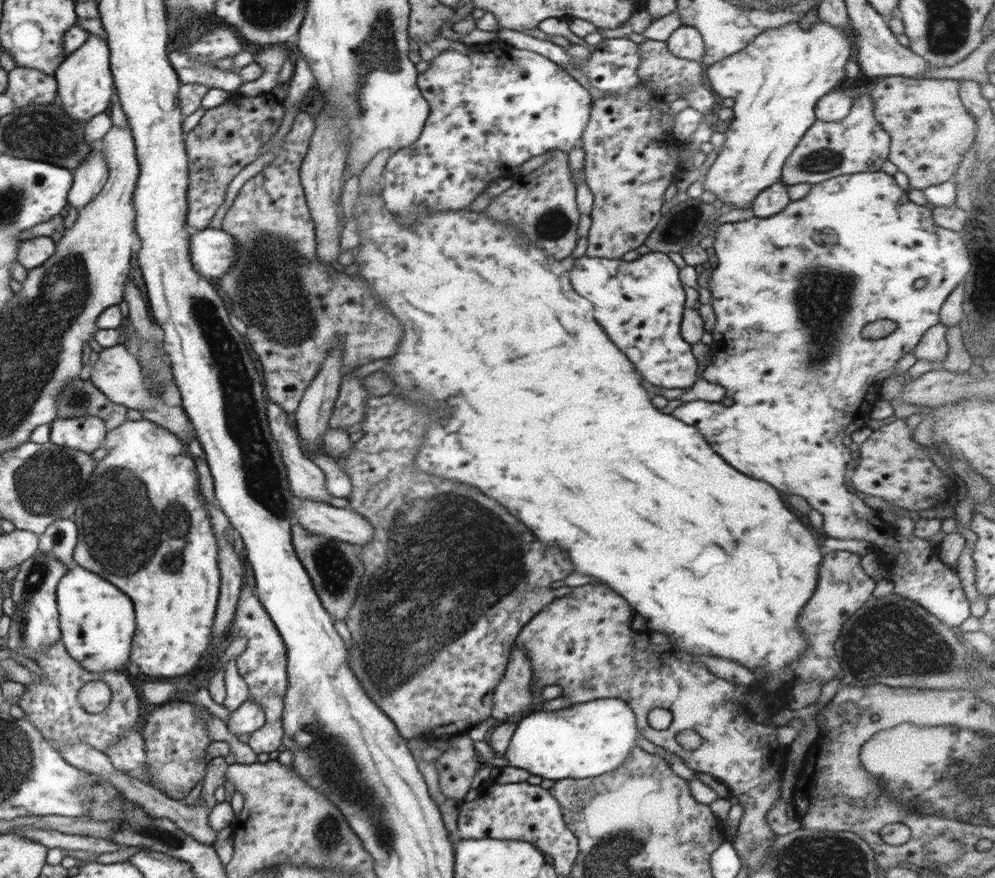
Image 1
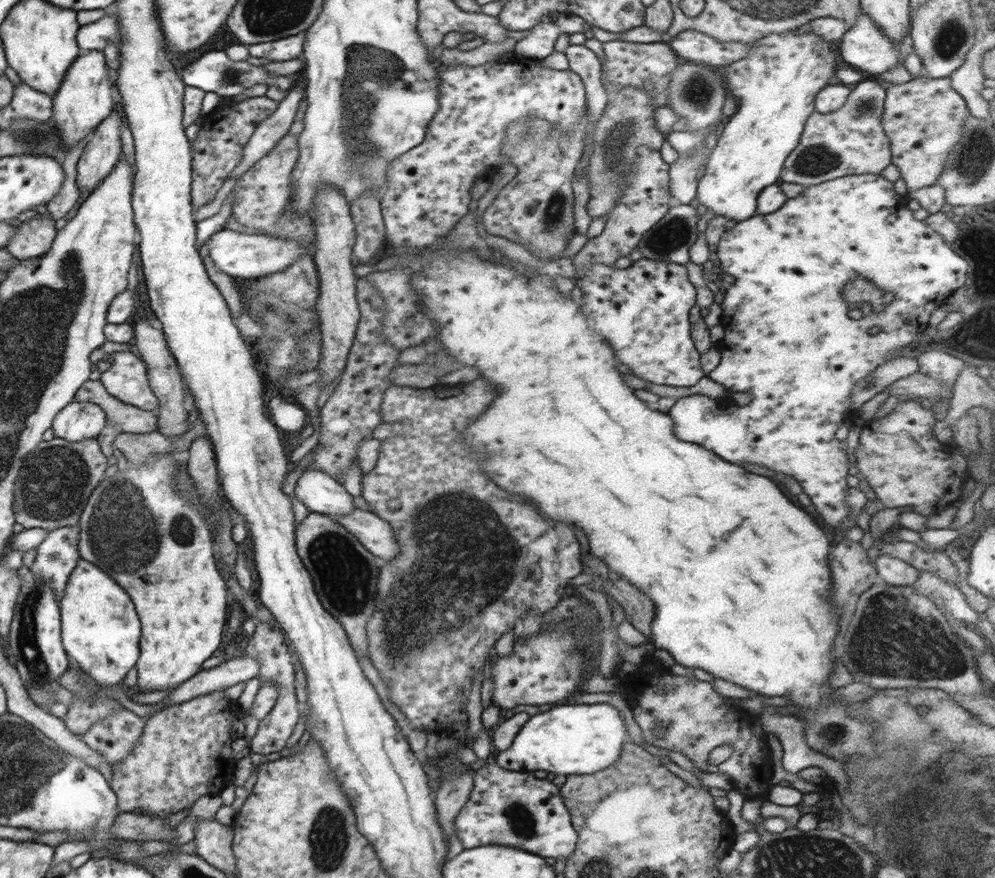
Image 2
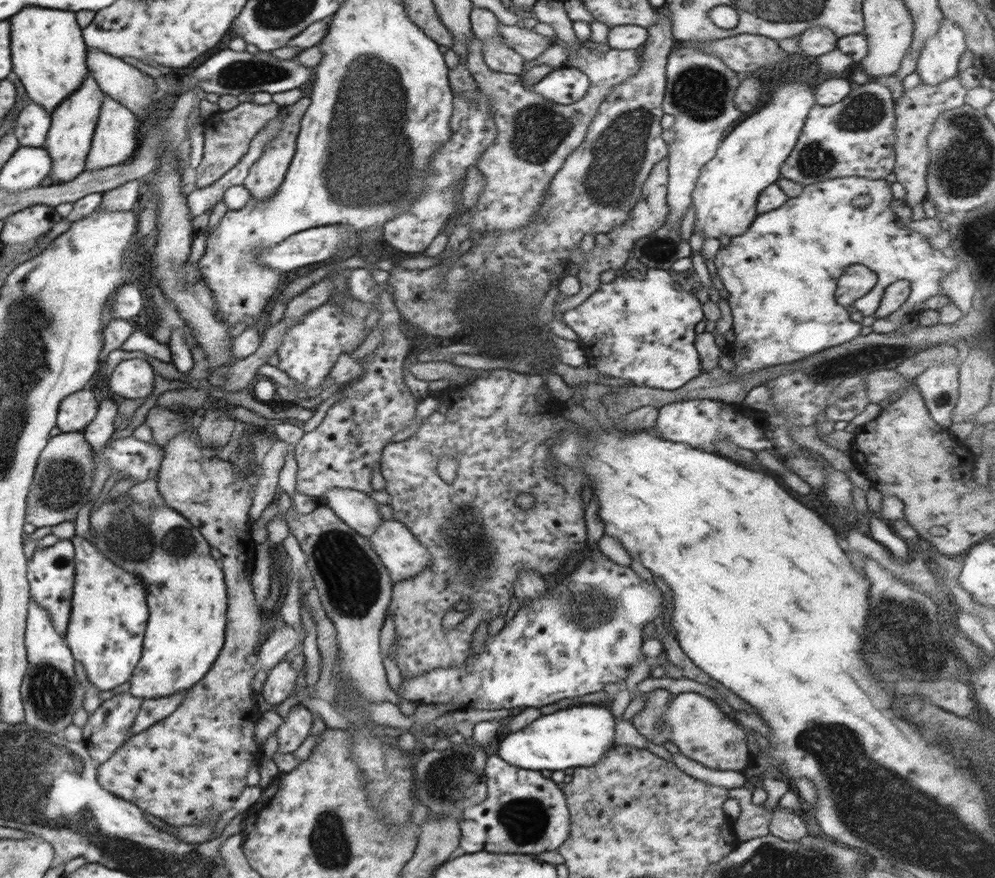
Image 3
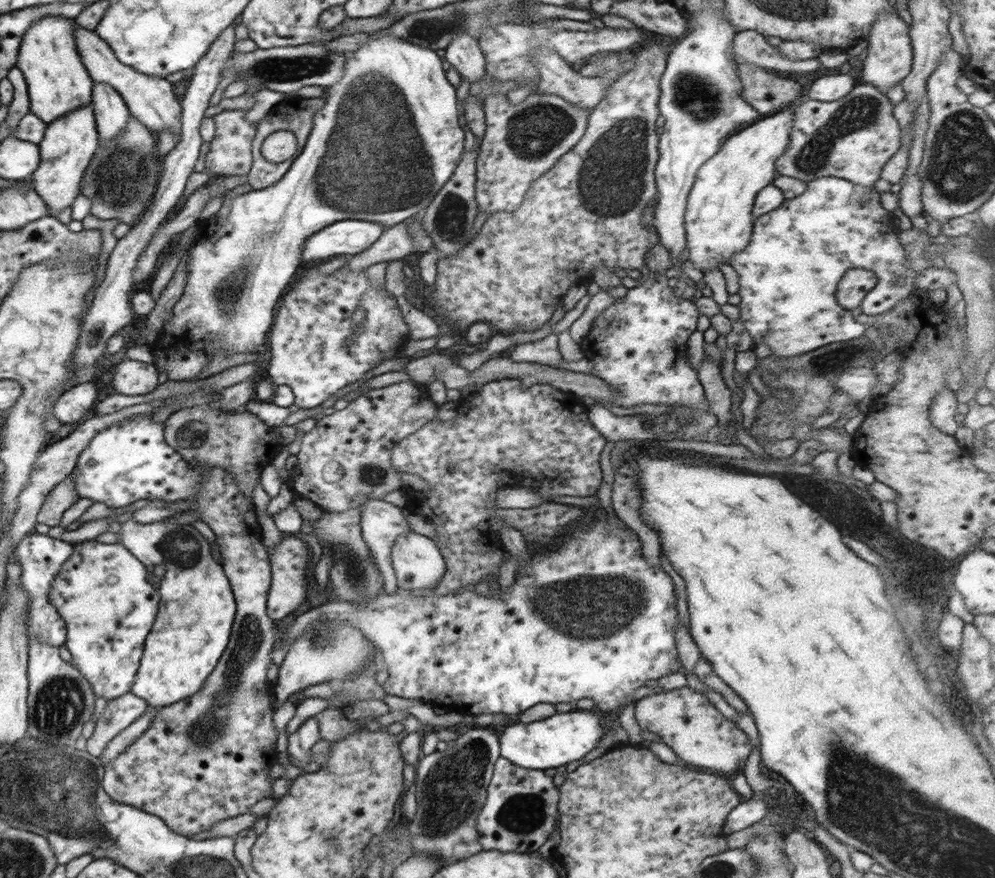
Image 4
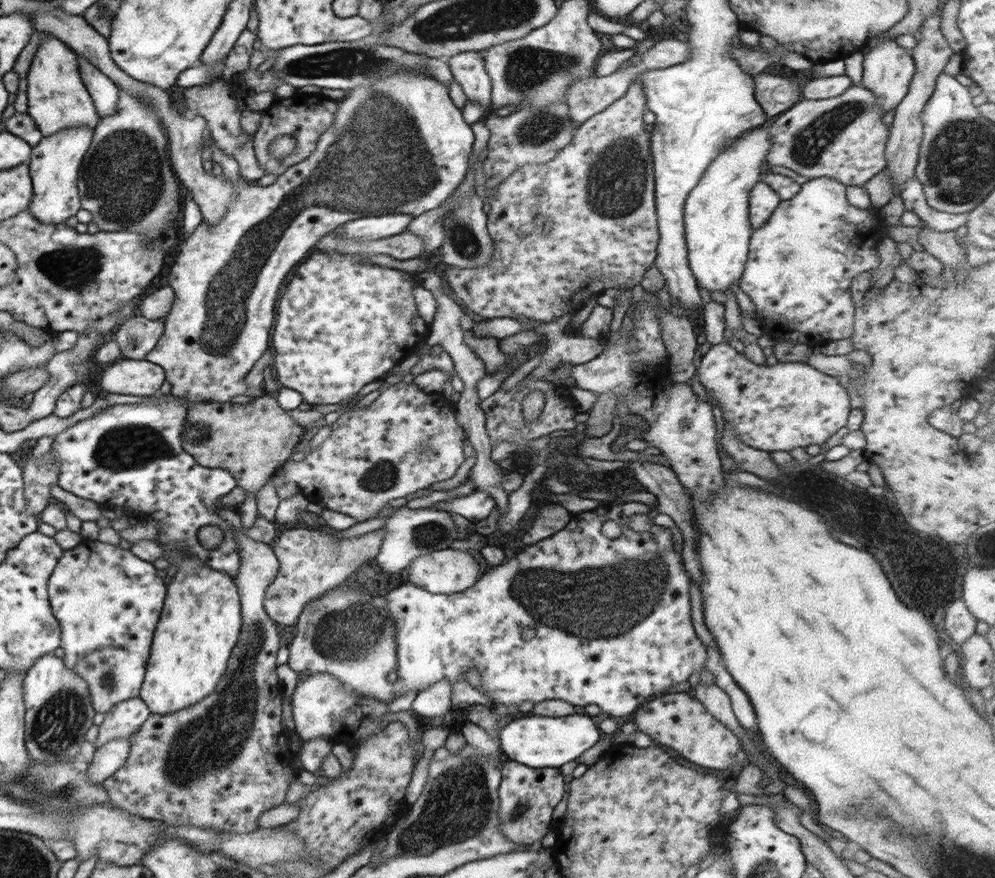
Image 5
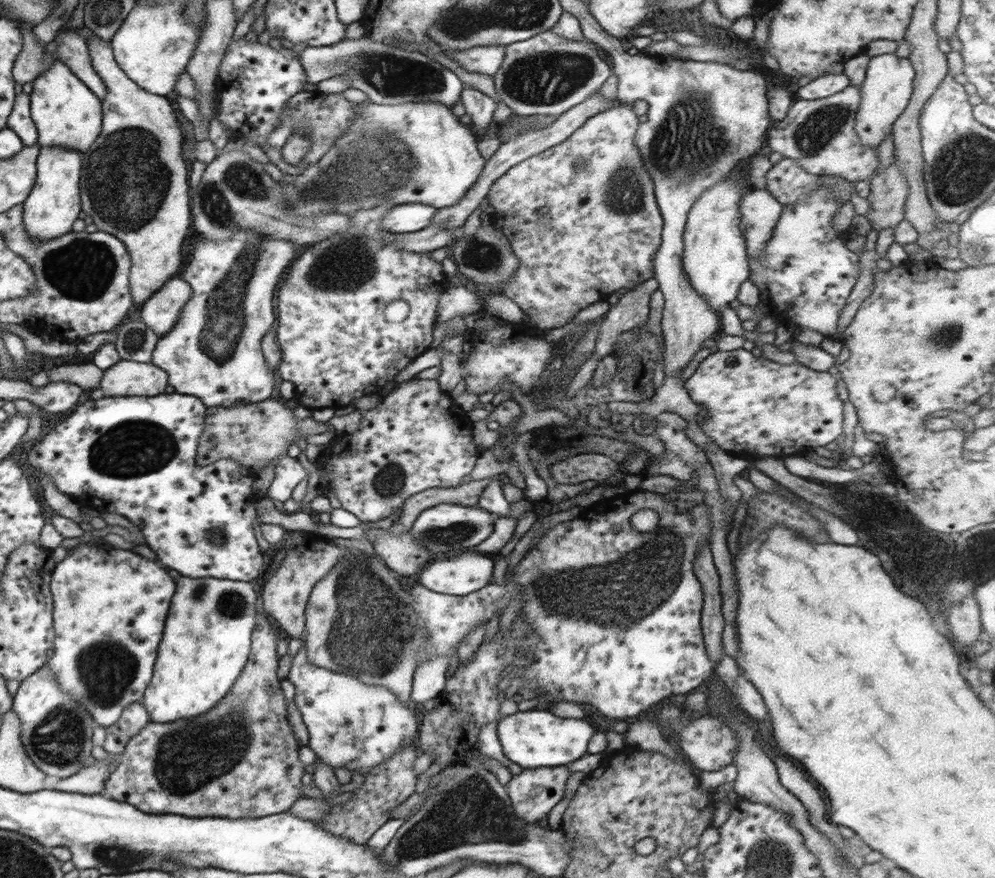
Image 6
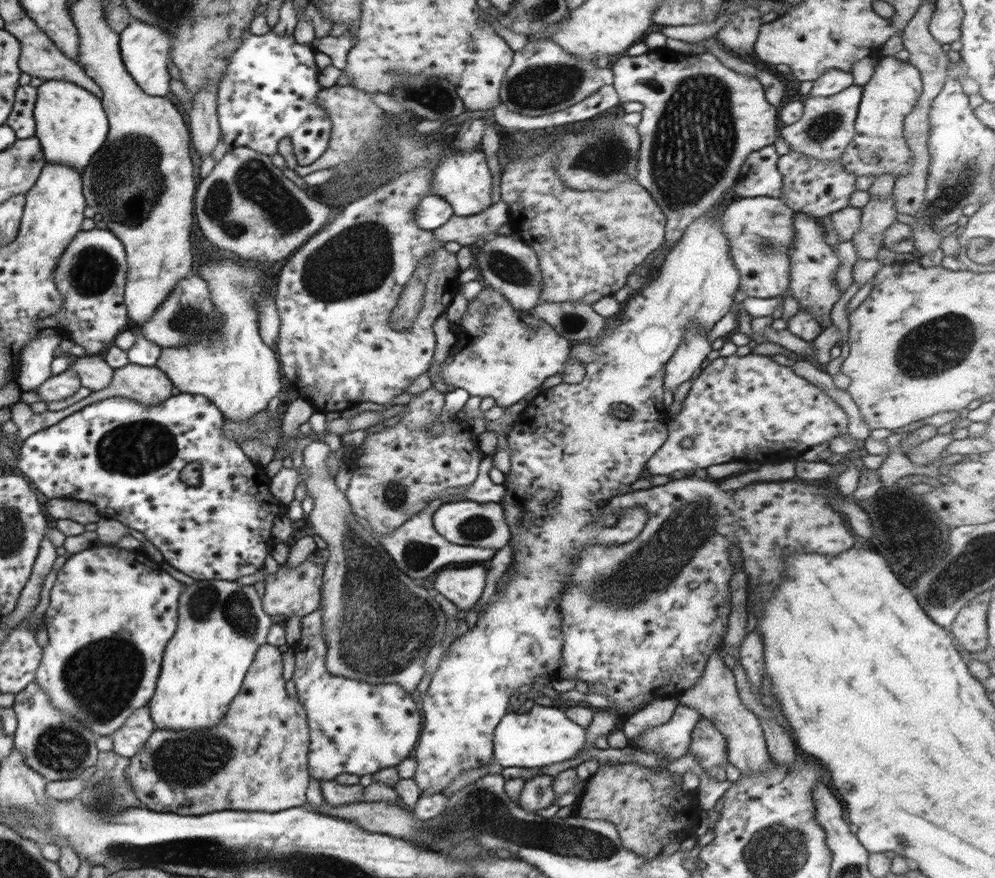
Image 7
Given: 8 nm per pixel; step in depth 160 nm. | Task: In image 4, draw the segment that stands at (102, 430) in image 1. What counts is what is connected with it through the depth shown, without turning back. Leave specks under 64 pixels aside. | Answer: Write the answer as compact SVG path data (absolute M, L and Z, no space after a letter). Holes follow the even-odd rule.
M88 381L64 391L55 402L53 416L61 424L82 422L92 414L98 390L93 381Z

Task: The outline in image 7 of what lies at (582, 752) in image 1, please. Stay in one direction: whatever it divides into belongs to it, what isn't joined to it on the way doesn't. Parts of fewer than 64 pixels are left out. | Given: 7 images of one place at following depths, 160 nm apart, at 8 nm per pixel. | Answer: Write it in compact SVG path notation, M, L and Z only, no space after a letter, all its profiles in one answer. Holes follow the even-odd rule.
M530 704L528 714L505 714L496 726L493 736L493 761L510 768L541 768L572 759L583 749L587 730L574 724L565 712L555 707Z

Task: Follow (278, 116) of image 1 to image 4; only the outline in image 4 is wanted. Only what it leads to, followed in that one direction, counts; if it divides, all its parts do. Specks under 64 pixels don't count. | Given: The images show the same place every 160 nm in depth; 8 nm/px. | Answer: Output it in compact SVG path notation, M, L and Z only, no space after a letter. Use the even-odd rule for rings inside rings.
M213 110L216 135L212 138L206 156L206 171L212 180L229 175L247 177L253 164L252 144L255 138L256 123L251 123L244 110Z

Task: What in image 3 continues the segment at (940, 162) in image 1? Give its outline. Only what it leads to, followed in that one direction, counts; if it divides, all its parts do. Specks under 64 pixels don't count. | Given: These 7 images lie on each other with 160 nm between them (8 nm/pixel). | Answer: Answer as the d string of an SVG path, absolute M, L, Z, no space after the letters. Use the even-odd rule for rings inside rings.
M957 77L942 81L937 85L920 83L910 90L905 90L902 98L895 102L896 143L893 146L896 160L893 170L897 181L906 189L905 204L913 206L920 204L927 196L927 175L930 164L931 150L928 146L928 136L932 133L934 124L944 111L960 109L965 106L968 89Z

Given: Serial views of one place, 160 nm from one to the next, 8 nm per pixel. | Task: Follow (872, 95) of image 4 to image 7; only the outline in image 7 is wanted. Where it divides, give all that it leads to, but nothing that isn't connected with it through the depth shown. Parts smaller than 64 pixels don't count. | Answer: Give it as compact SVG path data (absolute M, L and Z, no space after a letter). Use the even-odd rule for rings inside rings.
M854 84L828 97L810 97L804 102L804 112L798 122L781 125L779 135L790 145L792 151L820 161L840 162L844 151L855 134L855 121L862 100L862 86Z

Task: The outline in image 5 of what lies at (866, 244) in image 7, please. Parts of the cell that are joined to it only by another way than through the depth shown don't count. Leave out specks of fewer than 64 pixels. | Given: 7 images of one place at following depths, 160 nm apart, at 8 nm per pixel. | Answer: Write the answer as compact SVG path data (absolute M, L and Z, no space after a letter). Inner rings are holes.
M934 11L923 23L920 29L920 40L911 51L915 62L914 77L909 84L908 94L902 99L895 109L894 123L889 130L890 135L886 145L886 160L888 174L893 178L895 184L895 194L900 195L900 186L909 179L915 177L915 169L919 160L920 145L923 140L924 124L920 116L928 103L928 99L934 93L937 76L943 72L944 66L954 54L952 48L948 45L946 37L940 31L941 11Z

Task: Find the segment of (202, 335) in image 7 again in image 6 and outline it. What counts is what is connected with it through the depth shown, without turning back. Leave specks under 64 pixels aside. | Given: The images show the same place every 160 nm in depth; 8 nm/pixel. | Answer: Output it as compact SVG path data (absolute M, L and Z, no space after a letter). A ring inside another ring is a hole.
M179 276L168 279L140 310L140 318L149 329L162 338L176 324L182 307L191 297L192 289Z

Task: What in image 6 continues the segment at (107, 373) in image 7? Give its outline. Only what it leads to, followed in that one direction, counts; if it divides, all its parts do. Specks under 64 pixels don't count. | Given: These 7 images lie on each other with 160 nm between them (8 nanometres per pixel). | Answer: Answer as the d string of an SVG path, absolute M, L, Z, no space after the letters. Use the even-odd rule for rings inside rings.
M93 362L54 367L48 372L49 382L70 382L83 389L99 388L104 371Z

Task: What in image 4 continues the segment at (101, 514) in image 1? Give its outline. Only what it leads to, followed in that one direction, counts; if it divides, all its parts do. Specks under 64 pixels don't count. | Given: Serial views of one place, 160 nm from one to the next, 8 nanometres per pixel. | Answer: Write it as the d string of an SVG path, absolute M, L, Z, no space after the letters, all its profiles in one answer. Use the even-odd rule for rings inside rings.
M158 521L150 524L124 522L121 524L117 542L124 545L142 564L152 571L155 566L165 566L166 574L160 584L154 579L160 593L160 610L144 644L143 655L138 667L131 693L143 698L152 708L159 710L171 706L199 692L204 681L217 665L228 647L232 625L236 616L236 602L230 582L210 553L210 546L204 536L191 527L176 521Z

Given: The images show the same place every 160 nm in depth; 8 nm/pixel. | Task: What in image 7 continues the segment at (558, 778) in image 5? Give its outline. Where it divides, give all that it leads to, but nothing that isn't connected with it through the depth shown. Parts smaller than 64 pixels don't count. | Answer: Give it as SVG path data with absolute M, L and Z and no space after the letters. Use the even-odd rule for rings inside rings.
M538 775L525 781L519 796L520 806L534 813L555 804L557 796L553 789L554 779L550 775Z

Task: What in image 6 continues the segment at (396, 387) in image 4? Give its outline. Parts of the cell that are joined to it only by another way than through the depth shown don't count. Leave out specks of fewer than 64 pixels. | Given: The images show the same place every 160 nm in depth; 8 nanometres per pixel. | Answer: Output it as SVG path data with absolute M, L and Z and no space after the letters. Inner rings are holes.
M416 378L413 381L404 381L397 389L382 396L380 401L381 403L374 409L369 409L366 414L362 415L362 419L360 420L356 432L345 434L339 433L338 441L332 442L324 447L320 459L318 460L318 476L321 494L326 495L327 492L328 494L334 492L336 498L340 500L341 507L354 514L354 516L357 516L361 522L378 522L378 520L388 518L395 508L402 508L407 498L410 498L419 492L428 491L431 488L438 489L439 487L458 486L462 478L471 473L471 470L474 468L477 458L479 457L479 452L477 450L472 450L472 452L470 452L470 446L468 446L468 450L464 450L463 444L460 446L460 443L457 441L458 436L462 434L463 430L470 432L472 422L470 419L467 419L467 417L463 417L466 416L466 411L453 402L450 393L443 391L437 380L420 380ZM286 456L278 460L275 466L275 477L269 486L267 496L272 500L286 502L292 496L292 490L308 478L308 471L298 458Z

